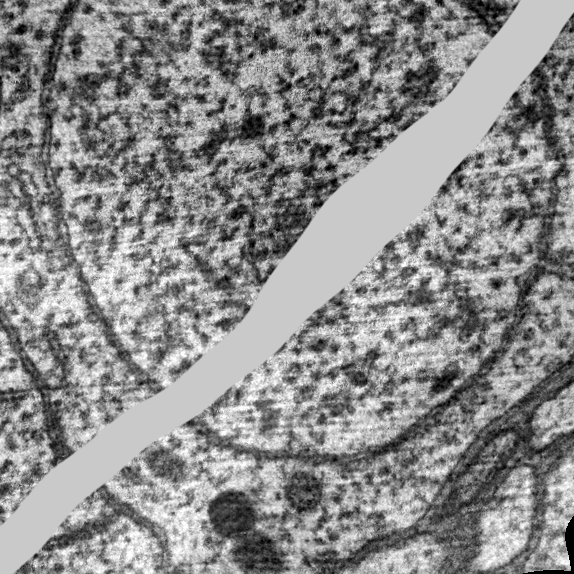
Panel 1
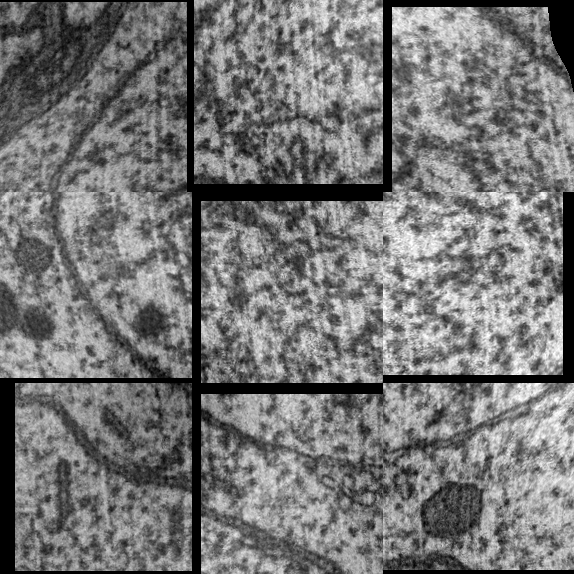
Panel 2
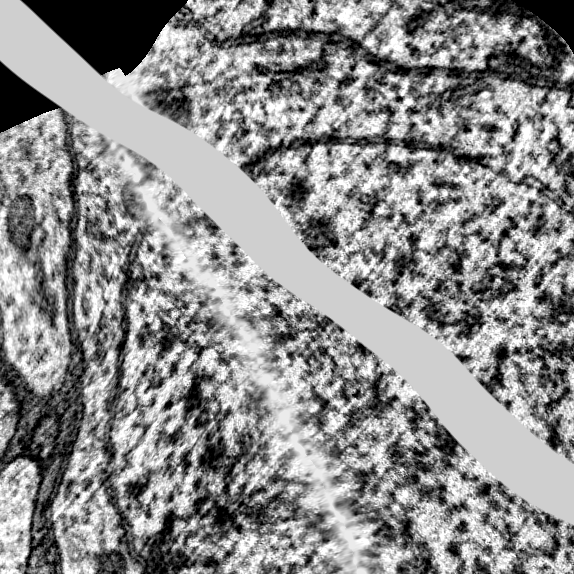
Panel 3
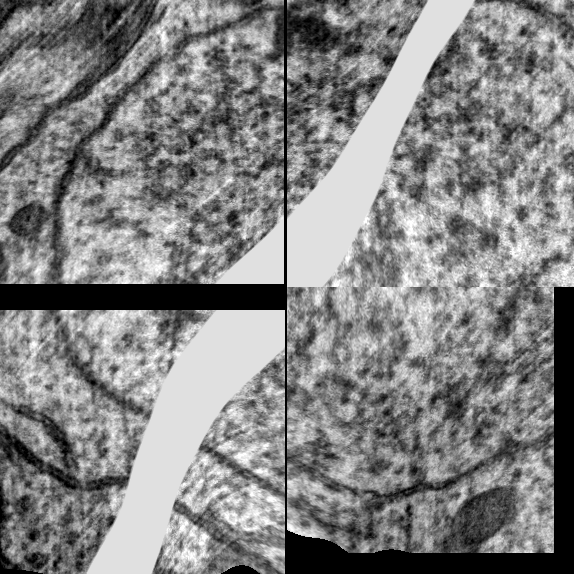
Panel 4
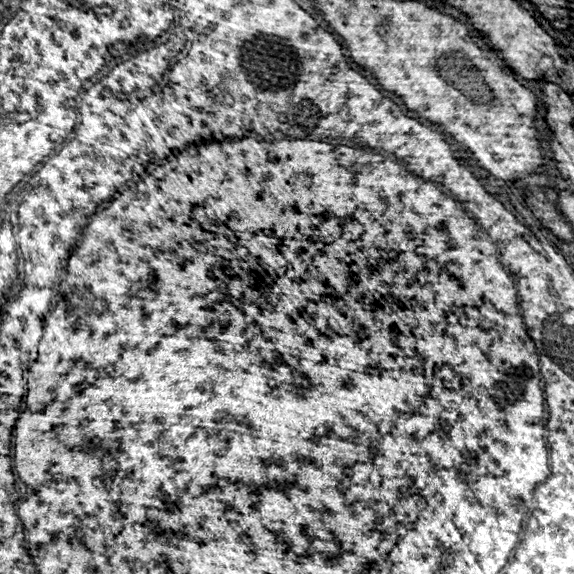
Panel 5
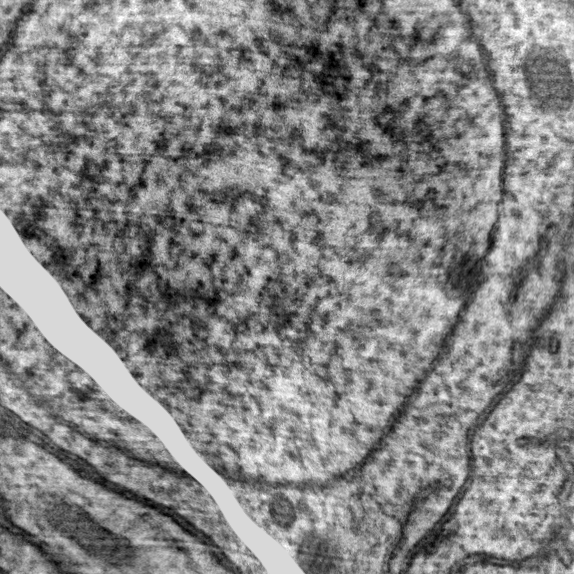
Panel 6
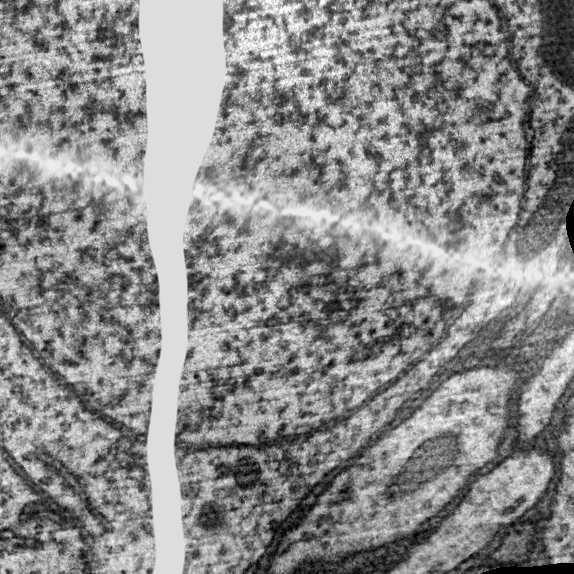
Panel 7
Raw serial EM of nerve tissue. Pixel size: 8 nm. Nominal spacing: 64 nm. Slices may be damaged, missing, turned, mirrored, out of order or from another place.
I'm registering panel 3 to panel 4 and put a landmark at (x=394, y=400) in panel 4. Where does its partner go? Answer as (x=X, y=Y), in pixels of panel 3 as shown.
(x=503, y=282)

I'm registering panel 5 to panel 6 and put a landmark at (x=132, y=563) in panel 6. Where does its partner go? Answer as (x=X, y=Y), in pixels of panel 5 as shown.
(x=446, y=61)

